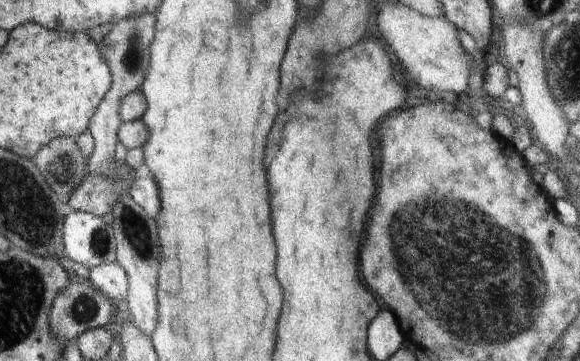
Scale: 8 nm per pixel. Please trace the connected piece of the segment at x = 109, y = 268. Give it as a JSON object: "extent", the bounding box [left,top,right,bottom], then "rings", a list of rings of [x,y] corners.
{"extent":[90,262,128,304],"rings":[[[118,262],[102,264],[90,270],[91,282],[112,299],[115,304],[123,304],[127,298],[128,280]]]}

